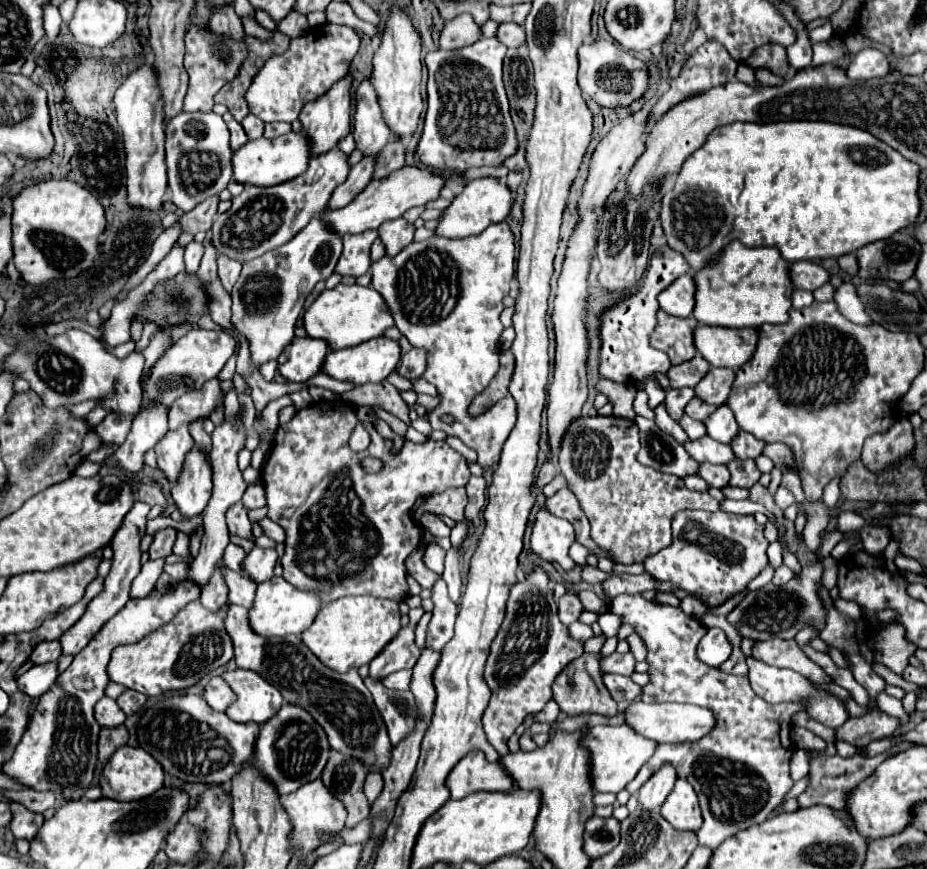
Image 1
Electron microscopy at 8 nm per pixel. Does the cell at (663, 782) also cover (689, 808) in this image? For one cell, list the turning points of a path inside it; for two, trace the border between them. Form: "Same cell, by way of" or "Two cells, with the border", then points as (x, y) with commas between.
Two cells, with the border (659, 810), (661, 809), (661, 806), (664, 806), (665, 800), (673, 791), (673, 788), (675, 787), (675, 782), (678, 779)

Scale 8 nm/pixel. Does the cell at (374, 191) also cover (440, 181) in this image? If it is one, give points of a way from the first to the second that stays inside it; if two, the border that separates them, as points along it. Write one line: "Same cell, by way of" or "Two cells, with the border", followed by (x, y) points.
Same cell, by way of (407, 193)

